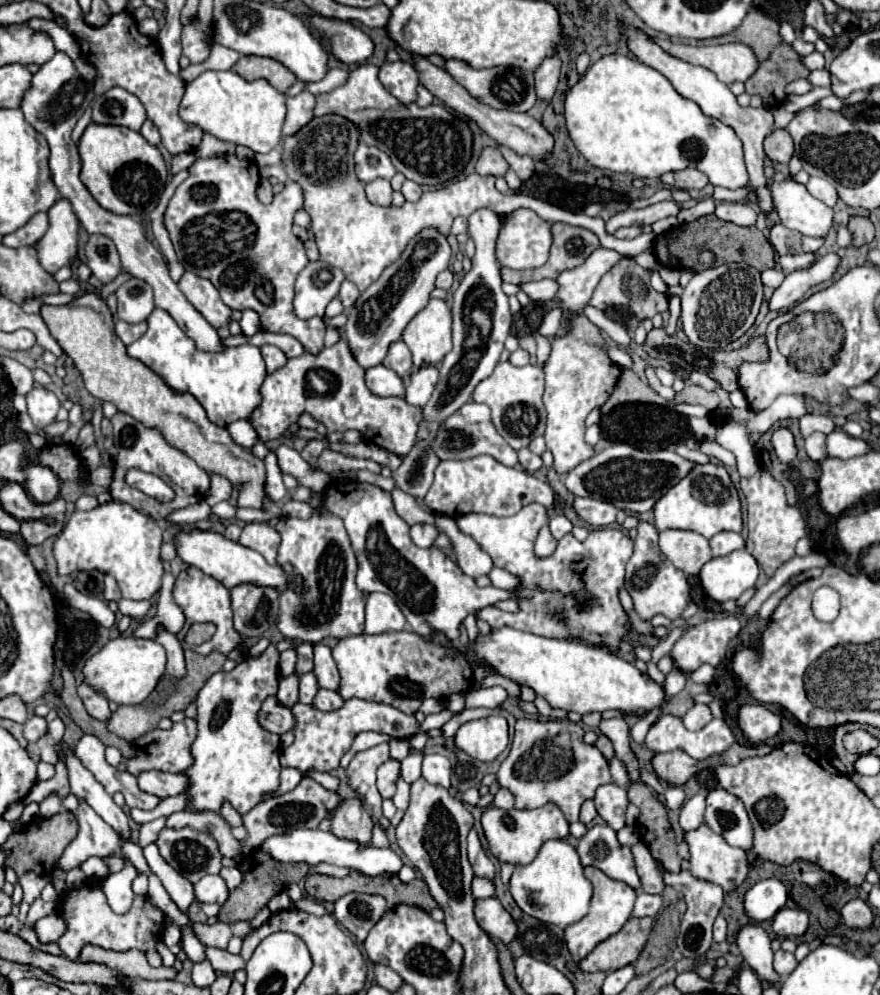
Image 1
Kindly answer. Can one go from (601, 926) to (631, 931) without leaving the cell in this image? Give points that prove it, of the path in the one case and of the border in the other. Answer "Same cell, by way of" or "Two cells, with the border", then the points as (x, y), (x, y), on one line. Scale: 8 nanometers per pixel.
Two cells, with the border (578, 962), (589, 955), (599, 943), (620, 931), (621, 927), (632, 916)

